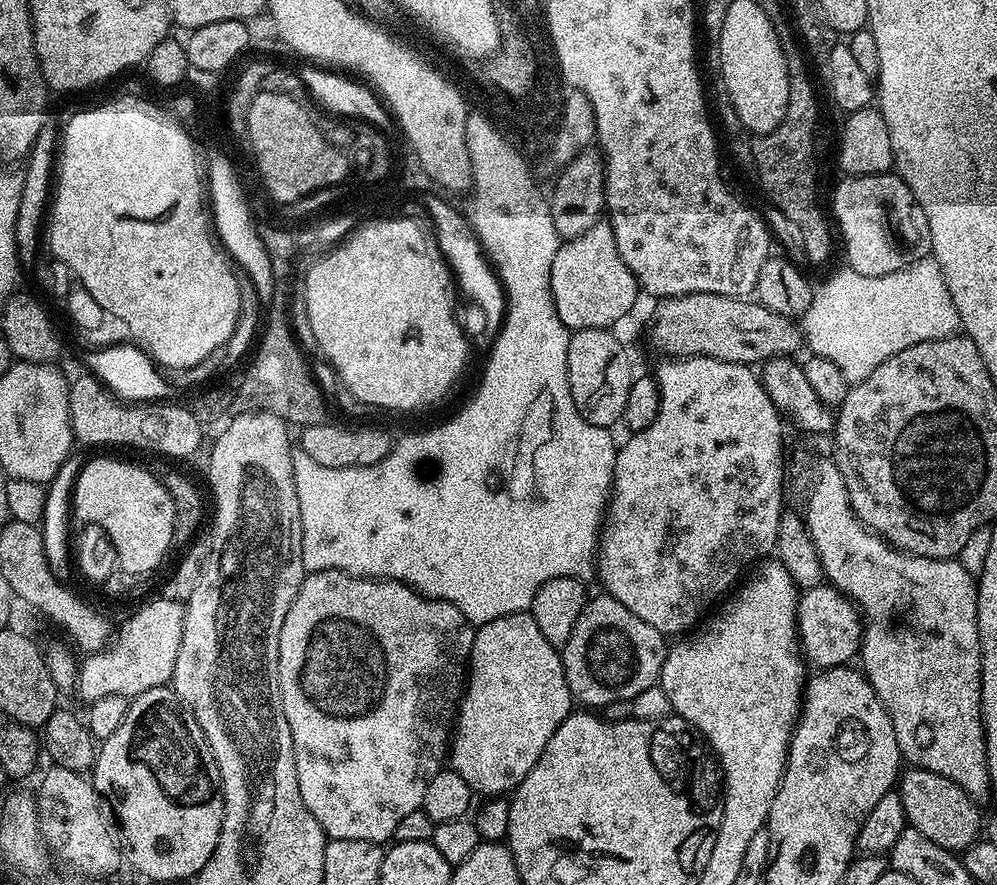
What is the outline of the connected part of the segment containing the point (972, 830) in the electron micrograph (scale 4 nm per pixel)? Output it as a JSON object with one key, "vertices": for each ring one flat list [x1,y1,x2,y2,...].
{"vertices":[[909,767,899,777,898,791,905,821,911,828,918,830,918,834,930,838,930,842,960,854,976,843,981,835,977,801,967,796,962,786,950,782,950,778,942,778,942,774,934,774,930,770]]}

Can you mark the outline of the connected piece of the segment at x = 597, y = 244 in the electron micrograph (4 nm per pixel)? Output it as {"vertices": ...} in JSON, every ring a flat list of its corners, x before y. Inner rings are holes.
{"vertices":[[597,222,585,233,561,243,558,254,554,254,554,266,550,266,550,294,554,310,558,310,558,318,572,332,583,328,611,329,636,304,636,295,641,295,642,289,636,283,634,274,624,265,618,254,618,246,614,242,612,226,607,222]]}

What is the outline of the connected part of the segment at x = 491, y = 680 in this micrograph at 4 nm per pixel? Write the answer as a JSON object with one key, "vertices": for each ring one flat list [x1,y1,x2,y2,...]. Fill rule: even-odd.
{"vertices":[[531,611,506,614,502,618,494,618,494,622,479,625,476,628,472,656,468,660,466,687,460,702,460,711,456,713,456,723,450,741,451,771,457,772,466,782,466,786,470,786,470,790,480,798,500,798,505,794,515,792,516,787,522,782,522,778,526,778,526,774,530,774,530,770,534,770,534,762,538,762,538,758,542,758,542,750,546,750,546,742,550,742,550,734,554,734,554,730,558,730,560,723,564,721,569,712,573,711,573,708,572,691,566,682,561,653,553,644,546,642,546,637,542,634,542,630,538,630,538,622,534,622]]}

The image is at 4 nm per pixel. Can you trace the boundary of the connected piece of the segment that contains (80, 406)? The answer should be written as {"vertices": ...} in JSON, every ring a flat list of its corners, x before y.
{"vertices":[[83,375,73,379,68,389,72,434,79,443,81,440,84,444,133,444,164,456,192,456,199,450,205,429,194,418,191,407,179,408,175,402,143,402,133,406,117,399,95,376]]}

